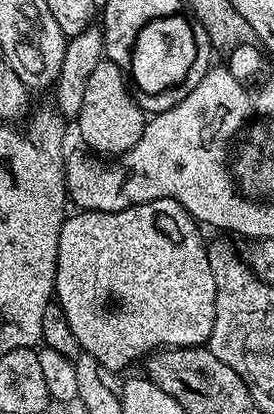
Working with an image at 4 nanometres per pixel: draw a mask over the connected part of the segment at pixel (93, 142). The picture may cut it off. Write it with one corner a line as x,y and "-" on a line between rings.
101,58
99,65
95,65
91,72
91,77
87,77
83,106
75,120
82,141
89,146
86,148
101,157
120,157
143,137
146,122
146,112
138,105
125,72
110,59

